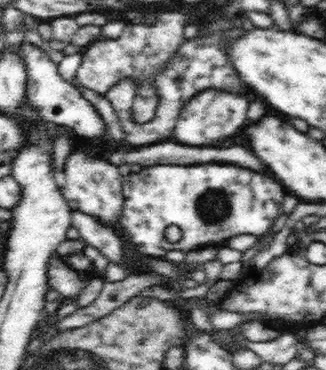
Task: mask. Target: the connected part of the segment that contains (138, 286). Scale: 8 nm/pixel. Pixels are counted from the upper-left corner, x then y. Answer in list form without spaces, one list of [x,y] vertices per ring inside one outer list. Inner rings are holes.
[[[127,274],[123,280],[117,282],[109,282],[104,279],[102,290],[92,304],[76,309],[72,314],[54,323],[53,327],[59,331],[65,331],[86,326],[89,322],[94,322],[116,310],[122,304],[126,304],[142,290],[150,288],[152,285],[150,280],[154,280],[150,274]]]

